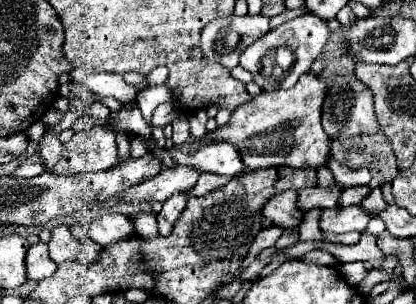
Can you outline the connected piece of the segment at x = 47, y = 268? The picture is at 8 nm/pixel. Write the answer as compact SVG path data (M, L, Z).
M43 242L29 248L27 258L25 258L25 266L27 266L27 278L37 280L37 282L53 276L53 272L57 270L57 264L49 258L47 244L43 244Z

